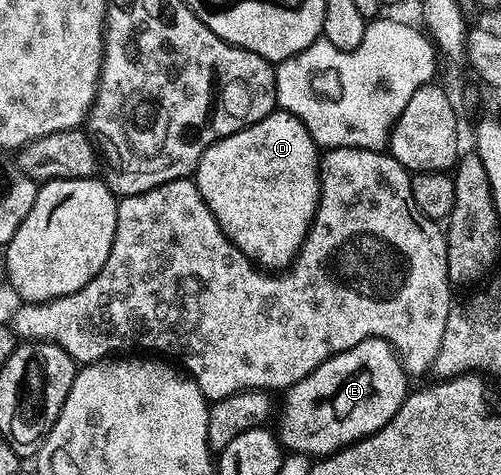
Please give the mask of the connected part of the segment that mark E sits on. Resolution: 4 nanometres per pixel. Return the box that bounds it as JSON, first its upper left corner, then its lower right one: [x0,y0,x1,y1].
[278,339,410,457]

